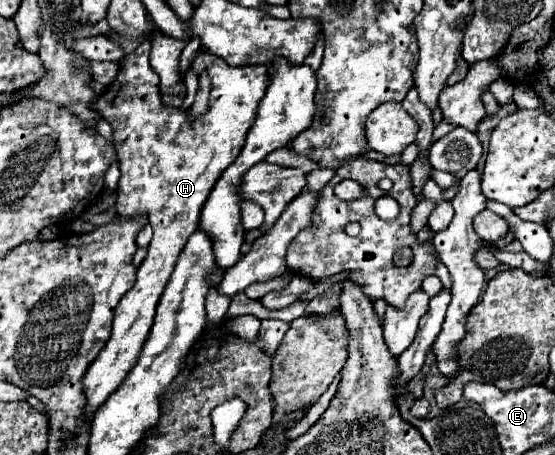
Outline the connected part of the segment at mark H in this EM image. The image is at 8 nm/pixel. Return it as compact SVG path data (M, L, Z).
M144 40L132 54L128 54L120 62L120 72L116 80L94 100L98 104L92 104L94 108L100 110L104 120L110 122L114 134L114 146L118 152L118 162L120 162L120 182L118 182L118 202L116 202L116 214L120 218L134 218L134 216L146 216L148 224L154 230L152 242L148 246L148 256L138 268L138 280L130 292L120 300L116 314L114 314L114 326L112 326L112 336L104 350L98 354L98 358L90 364L88 372L84 374L84 392L88 396L86 404L86 418L92 418L94 412L100 408L100 404L122 384L130 368L138 362L142 344L146 342L146 336L150 332L150 324L154 322L154 312L158 306L158 300L172 276L174 264L186 246L186 240L190 238L192 232L198 230L198 216L202 210L202 204L206 202L206 196L210 194L210 188L214 188L218 176L236 160L238 152L242 150L242 142L246 140L246 132L250 130L254 118L256 118L256 108L262 96L266 94L268 88L268 70L266 66L242 66L242 68L230 68L226 62L216 58L214 54L198 54L194 60L194 72L200 74L202 70L208 72L212 80L212 92L210 92L210 110L196 118L188 120L188 112L182 112L180 108L164 108L162 106L162 96L158 90L158 74L152 72L148 64L148 50L150 42Z

